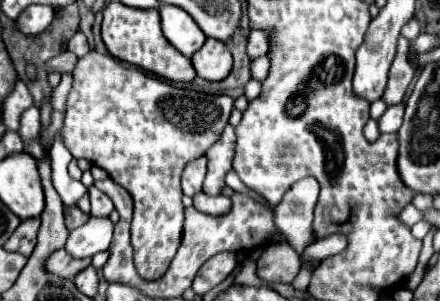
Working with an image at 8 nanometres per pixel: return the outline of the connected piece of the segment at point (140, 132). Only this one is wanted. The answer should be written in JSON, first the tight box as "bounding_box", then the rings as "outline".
{"bounding_box":[62,50,248,280],"outline":[[[90,50],[78,60],[62,134],[76,160],[86,158],[100,166],[134,196],[130,234],[136,270],[142,278],[156,280],[170,266],[182,238],[182,170],[190,160],[204,156],[220,138],[232,106],[244,112],[248,98],[240,96],[234,102],[226,94],[176,88],[96,50]]]}

